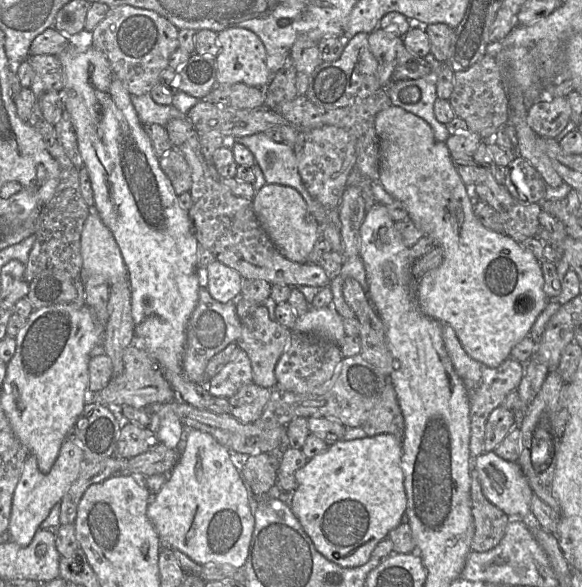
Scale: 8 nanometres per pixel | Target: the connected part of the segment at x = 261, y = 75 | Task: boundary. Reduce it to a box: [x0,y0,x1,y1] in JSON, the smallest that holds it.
[216,27,273,88]

